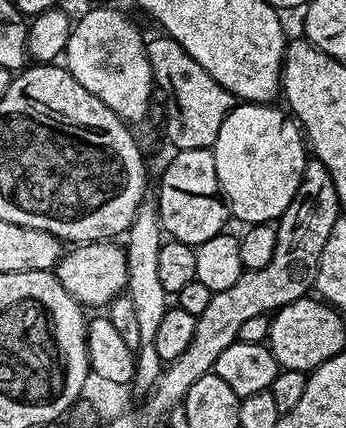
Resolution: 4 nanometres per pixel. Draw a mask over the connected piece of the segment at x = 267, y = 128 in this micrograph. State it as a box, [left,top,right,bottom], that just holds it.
[211,102,307,224]

